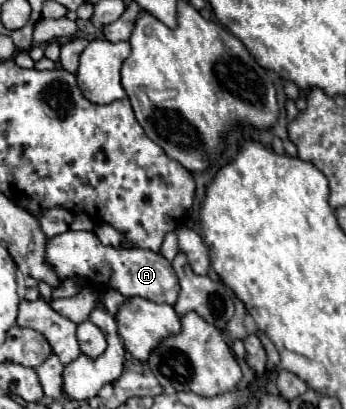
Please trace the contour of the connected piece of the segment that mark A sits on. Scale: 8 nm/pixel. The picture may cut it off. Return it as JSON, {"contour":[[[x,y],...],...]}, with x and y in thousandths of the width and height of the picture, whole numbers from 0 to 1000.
{"contour":[[[194,565],[171,579],[136,584],[130,638],[165,667],[165,677],[234,677],[249,689],[303,697],[309,707],[344,711],[355,726],[413,726],[448,741],[500,746],[517,721],[517,692],[494,643],[448,614],[431,609],[355,609],[303,604],[263,565]]]}

